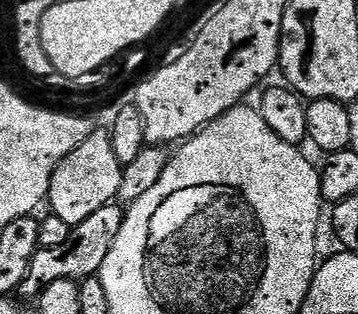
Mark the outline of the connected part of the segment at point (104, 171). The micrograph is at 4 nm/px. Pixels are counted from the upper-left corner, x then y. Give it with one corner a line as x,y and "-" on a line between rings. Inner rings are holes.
96,129
81,145
72,147
71,152
55,166
45,183
45,199
51,202
50,214
61,217
65,225
76,227
81,221
93,217
97,209
116,202
121,189
124,167
113,153
113,141
106,130

